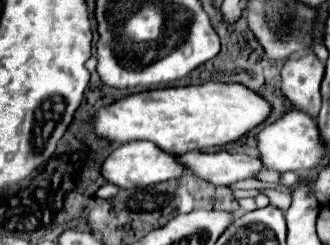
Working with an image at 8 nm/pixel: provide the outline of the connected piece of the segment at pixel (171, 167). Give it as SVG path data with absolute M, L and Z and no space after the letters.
M126 142L110 152L110 156L102 162L102 178L106 182L116 184L118 188L138 188L138 186L150 186L164 180L178 178L186 172L186 168L178 162L174 154L162 152L150 142Z

